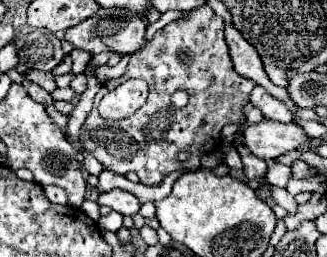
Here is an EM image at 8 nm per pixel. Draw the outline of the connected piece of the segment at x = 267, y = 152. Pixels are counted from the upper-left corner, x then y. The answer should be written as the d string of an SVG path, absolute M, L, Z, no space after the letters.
M261 120L245 128L247 148L261 160L279 158L289 150L297 150L311 138L293 122L279 124L275 120Z

